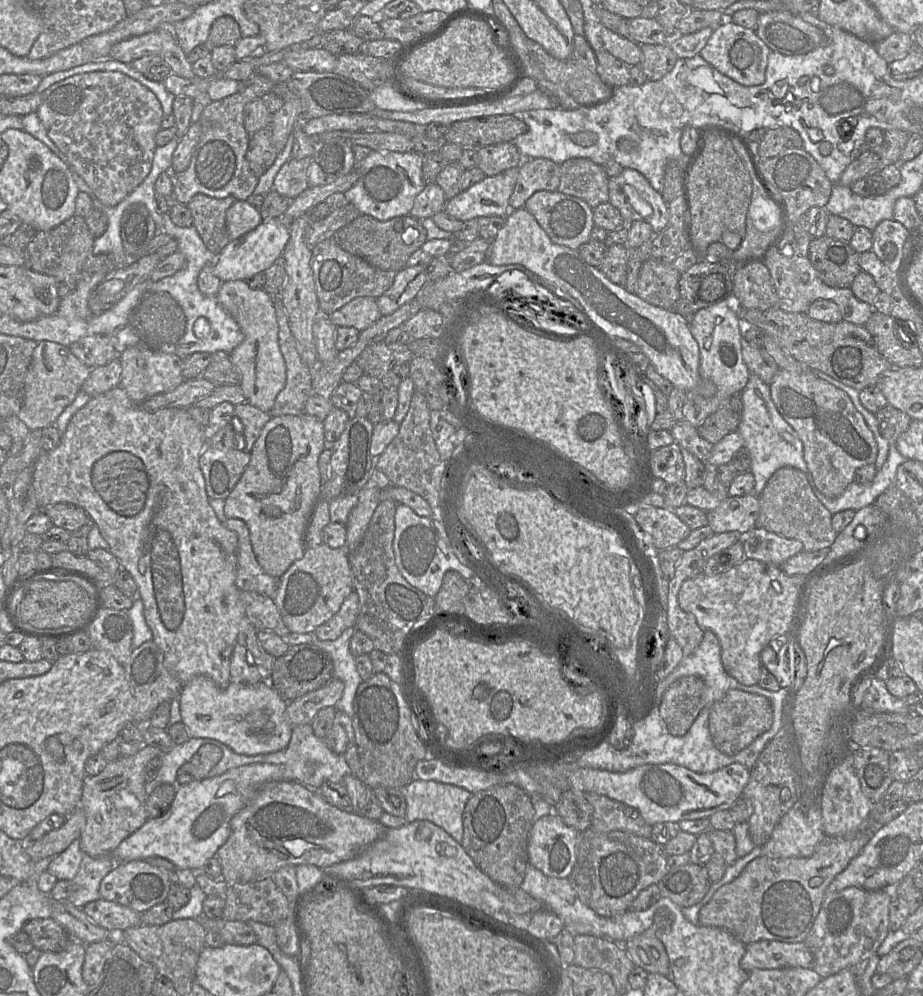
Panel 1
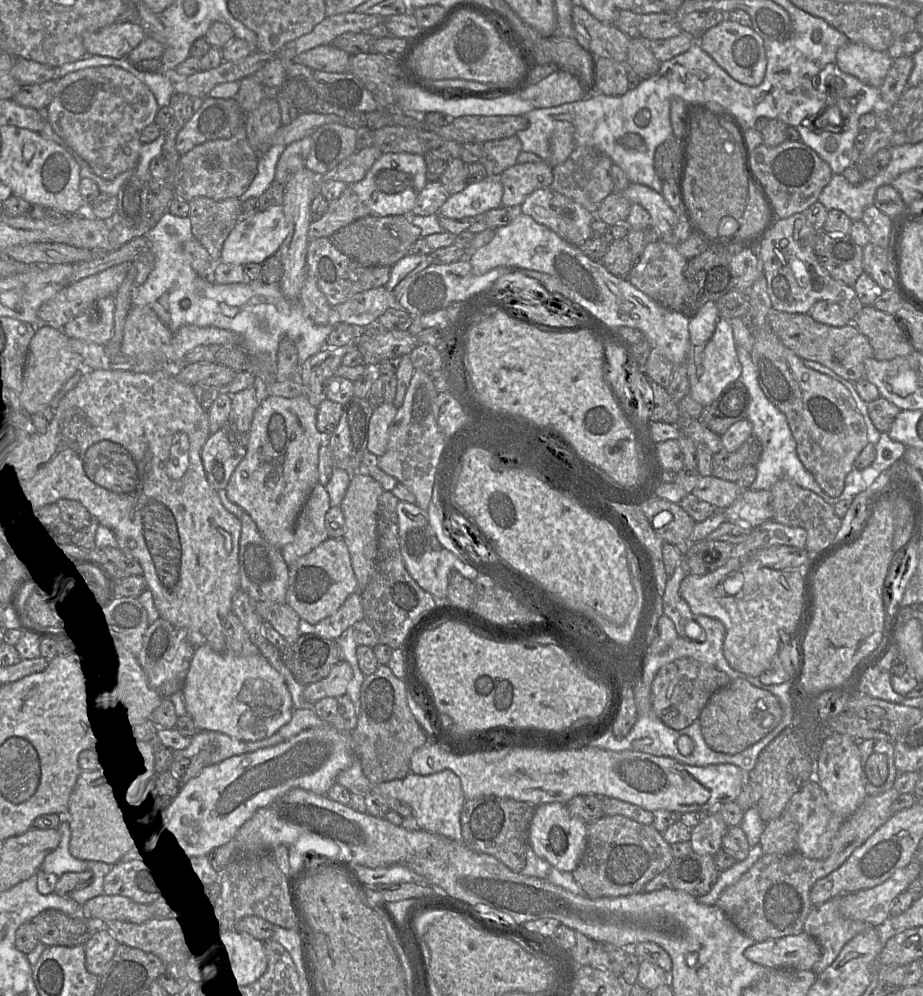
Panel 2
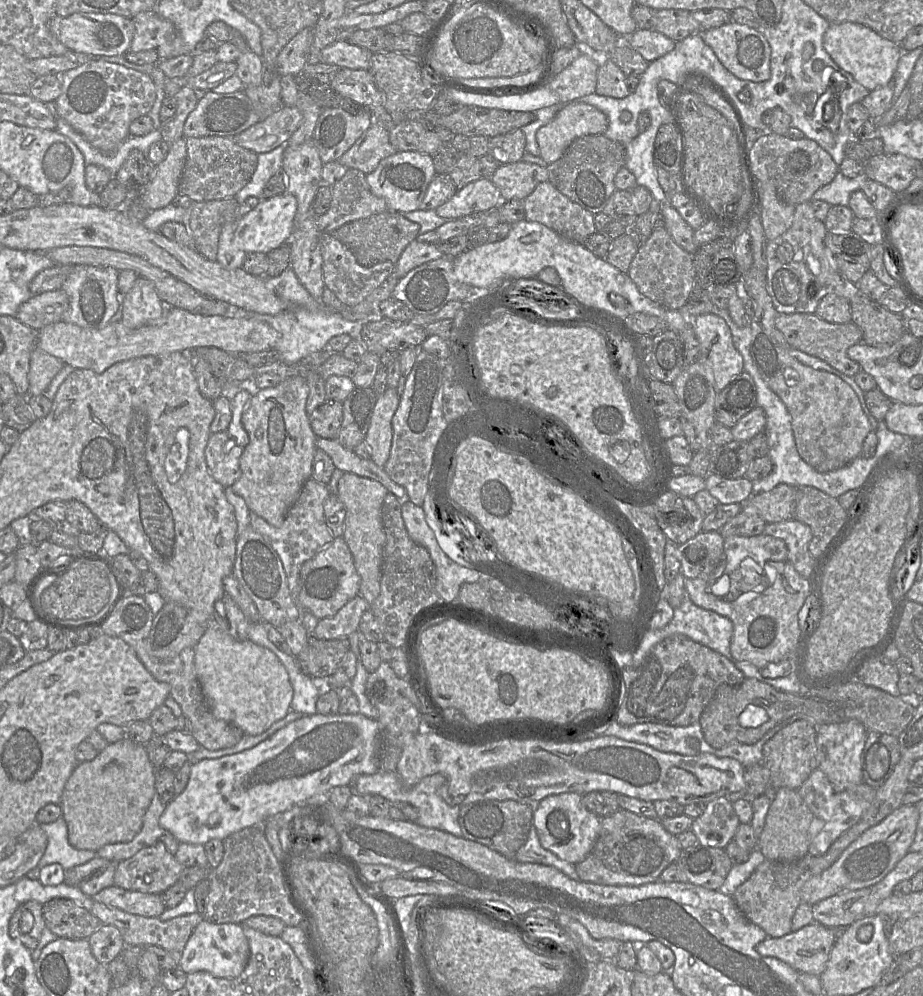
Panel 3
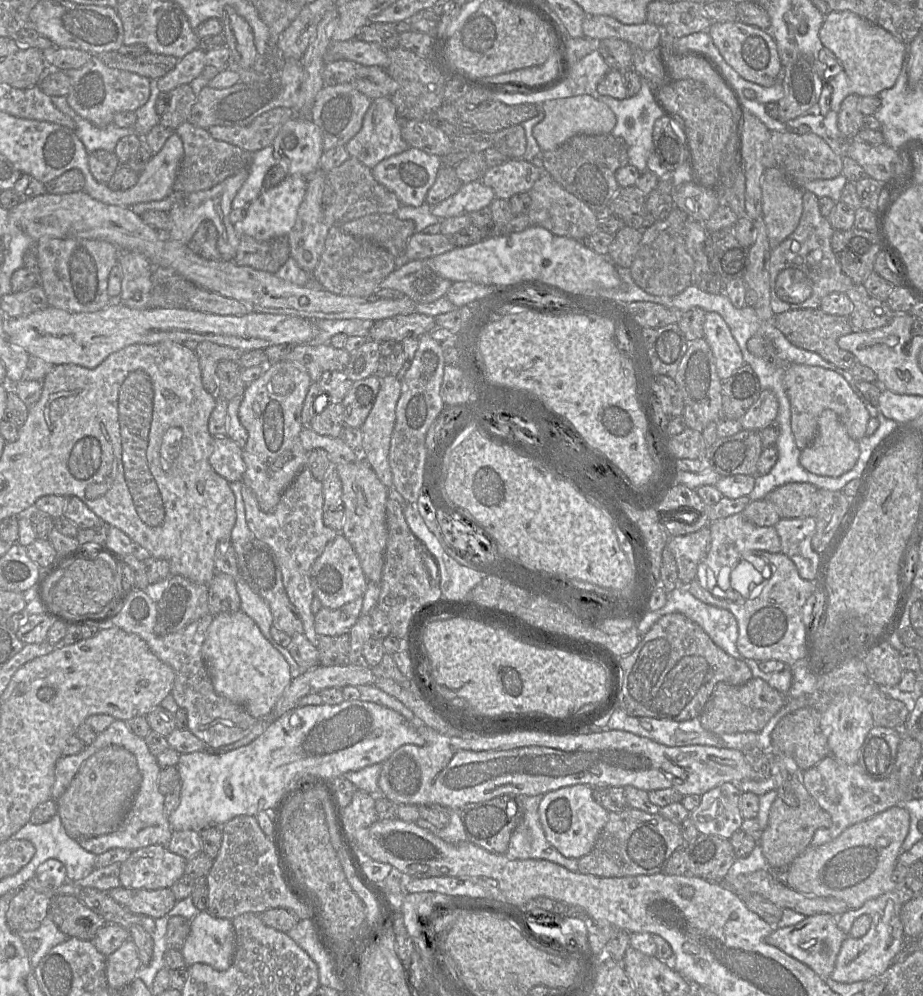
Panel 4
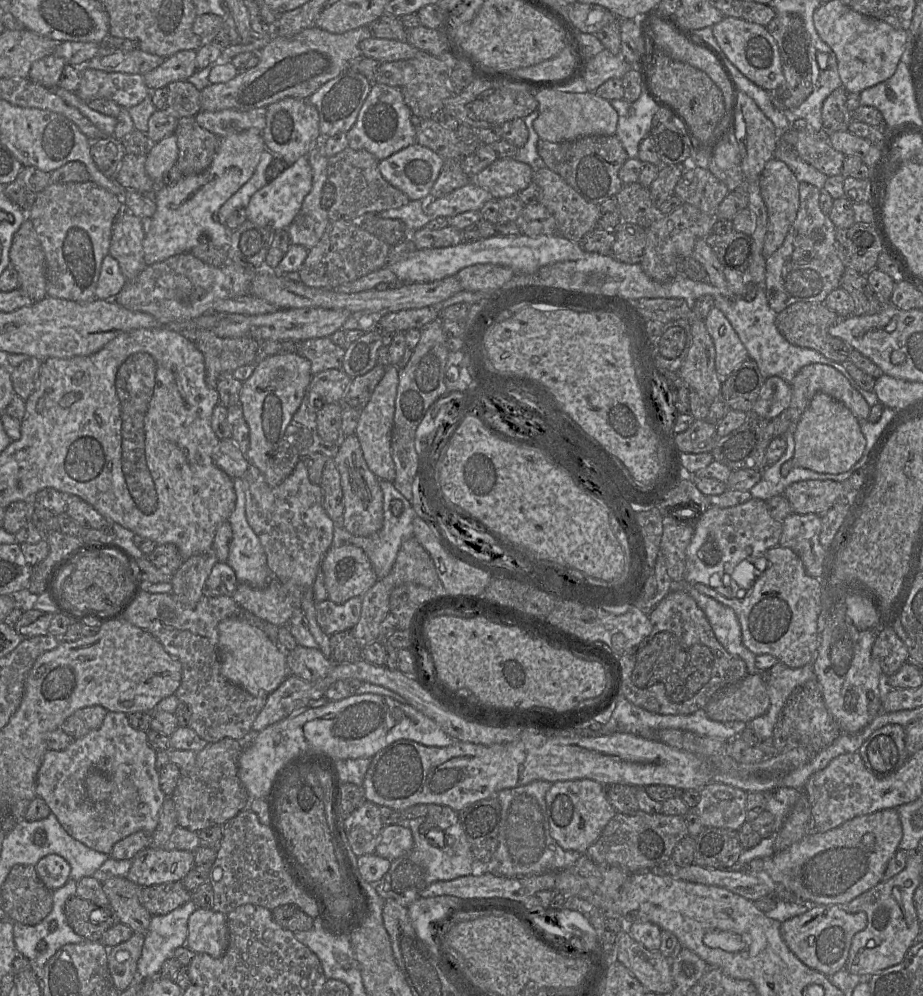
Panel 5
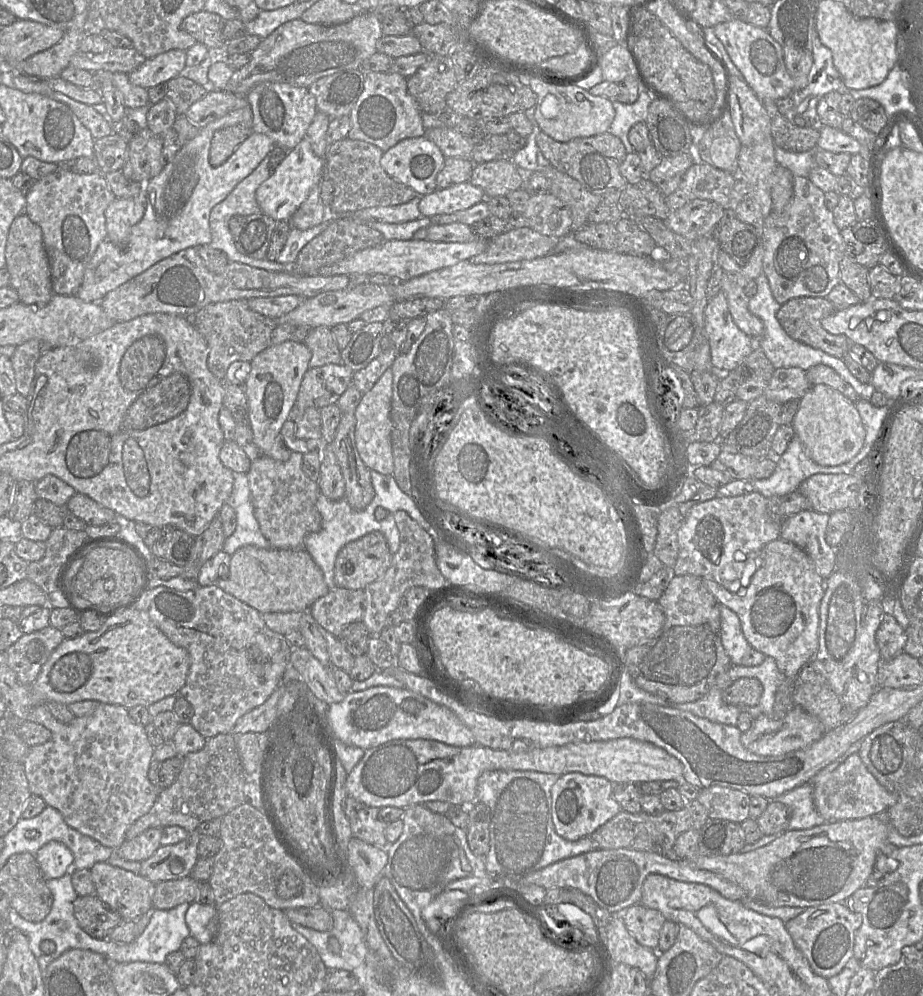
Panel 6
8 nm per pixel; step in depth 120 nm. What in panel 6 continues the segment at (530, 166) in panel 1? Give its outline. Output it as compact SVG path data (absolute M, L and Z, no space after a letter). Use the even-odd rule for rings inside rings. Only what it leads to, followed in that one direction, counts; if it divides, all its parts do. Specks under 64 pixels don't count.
M493 160L475 164L469 182L481 188L485 198L506 196L523 186L522 178L512 160Z

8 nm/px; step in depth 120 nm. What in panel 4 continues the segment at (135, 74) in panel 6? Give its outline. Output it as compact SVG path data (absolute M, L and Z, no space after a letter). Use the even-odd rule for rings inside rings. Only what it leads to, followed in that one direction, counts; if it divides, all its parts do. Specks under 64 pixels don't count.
M196 48L189 52L179 59L170 72L157 79L160 92L171 92L182 84L190 84L191 81L201 75L205 66L205 51Z

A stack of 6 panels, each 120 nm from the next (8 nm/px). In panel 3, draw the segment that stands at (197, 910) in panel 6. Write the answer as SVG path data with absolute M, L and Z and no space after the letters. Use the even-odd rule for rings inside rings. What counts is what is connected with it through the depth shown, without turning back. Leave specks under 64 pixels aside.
M203 919L185 945L179 968L186 974L205 971L218 978L236 978L245 969L249 956L249 943L240 924L214 924Z

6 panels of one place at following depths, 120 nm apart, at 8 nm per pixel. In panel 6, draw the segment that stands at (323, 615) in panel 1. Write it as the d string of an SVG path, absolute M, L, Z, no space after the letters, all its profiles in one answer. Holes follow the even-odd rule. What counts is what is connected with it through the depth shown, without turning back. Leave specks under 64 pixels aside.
M370 532L349 542L338 553L334 566L337 588L365 589L382 577L390 567L393 554L384 535Z

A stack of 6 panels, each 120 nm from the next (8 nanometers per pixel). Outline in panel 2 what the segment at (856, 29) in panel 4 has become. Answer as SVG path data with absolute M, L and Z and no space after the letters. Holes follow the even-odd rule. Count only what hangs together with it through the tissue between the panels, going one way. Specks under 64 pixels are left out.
M850 41L838 49L836 61L842 72L858 78L866 85L880 87L893 59L887 52Z

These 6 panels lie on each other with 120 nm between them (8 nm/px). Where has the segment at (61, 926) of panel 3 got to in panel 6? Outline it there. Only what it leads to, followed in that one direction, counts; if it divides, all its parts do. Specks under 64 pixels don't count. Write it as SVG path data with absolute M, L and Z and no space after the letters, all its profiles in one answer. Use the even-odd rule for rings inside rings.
M78 895L72 904L80 928L95 939L108 938L110 931L123 920L118 912L96 895Z

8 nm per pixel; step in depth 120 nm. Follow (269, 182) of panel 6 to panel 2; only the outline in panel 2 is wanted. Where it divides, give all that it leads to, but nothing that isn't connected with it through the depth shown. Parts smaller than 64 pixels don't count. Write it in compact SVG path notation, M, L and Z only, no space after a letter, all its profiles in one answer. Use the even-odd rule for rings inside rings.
M283 205L272 206L252 216L240 219L225 240L220 261L226 264L246 265L262 264L267 258L278 253L288 235L288 226Z

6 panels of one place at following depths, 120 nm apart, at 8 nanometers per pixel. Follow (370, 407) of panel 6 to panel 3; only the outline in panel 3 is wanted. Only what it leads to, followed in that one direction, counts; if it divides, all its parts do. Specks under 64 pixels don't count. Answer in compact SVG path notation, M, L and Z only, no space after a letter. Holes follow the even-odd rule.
M387 387L378 396L373 409L365 442L371 448L371 460L379 467L384 467L390 457L392 445L392 418L399 406L400 397L397 389Z

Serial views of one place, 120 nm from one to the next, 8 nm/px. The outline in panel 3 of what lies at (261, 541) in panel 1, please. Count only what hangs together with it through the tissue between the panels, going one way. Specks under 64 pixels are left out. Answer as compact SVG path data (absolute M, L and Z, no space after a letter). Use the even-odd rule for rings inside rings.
M303 375L291 376L278 385L253 391L252 397L242 414L242 424L249 435L249 443L240 457L241 476L231 486L241 496L250 511L265 519L274 527L280 527L289 508L297 501L305 482L311 478L312 465L317 450L310 417L306 412L309 386Z

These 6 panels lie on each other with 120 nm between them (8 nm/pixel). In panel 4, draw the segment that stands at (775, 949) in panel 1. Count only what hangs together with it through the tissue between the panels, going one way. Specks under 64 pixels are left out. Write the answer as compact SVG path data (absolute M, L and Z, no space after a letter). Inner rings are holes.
M817 914L803 921L775 930L766 938L766 943L777 947L787 955L811 968L822 979L830 977L846 934L838 927L838 917L831 914Z

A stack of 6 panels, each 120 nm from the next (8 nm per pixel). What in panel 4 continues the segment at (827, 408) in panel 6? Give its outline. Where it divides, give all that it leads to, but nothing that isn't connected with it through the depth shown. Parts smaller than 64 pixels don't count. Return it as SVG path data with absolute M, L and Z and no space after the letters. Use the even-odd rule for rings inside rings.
M825 409L818 418L816 436L800 452L799 463L815 475L839 477L855 466L859 455L858 441L848 435L833 410Z

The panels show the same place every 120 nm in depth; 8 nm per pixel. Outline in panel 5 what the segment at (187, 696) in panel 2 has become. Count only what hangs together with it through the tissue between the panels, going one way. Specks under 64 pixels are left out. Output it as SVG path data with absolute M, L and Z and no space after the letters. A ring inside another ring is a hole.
M227 618L218 625L218 655L222 675L253 696L268 696L290 675L286 653L259 628L237 618Z

